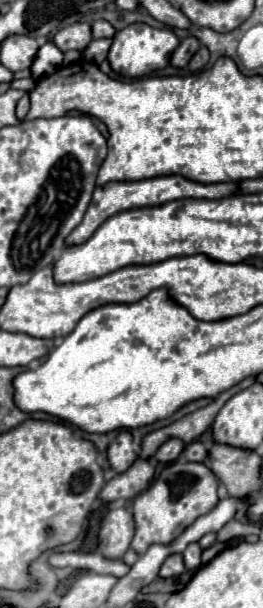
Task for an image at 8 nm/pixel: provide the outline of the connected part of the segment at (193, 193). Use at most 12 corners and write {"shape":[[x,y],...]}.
{"shape":[[182,176],[110,182],[92,194],[66,246],[90,240],[110,216],[186,198],[224,198],[234,184]]}

